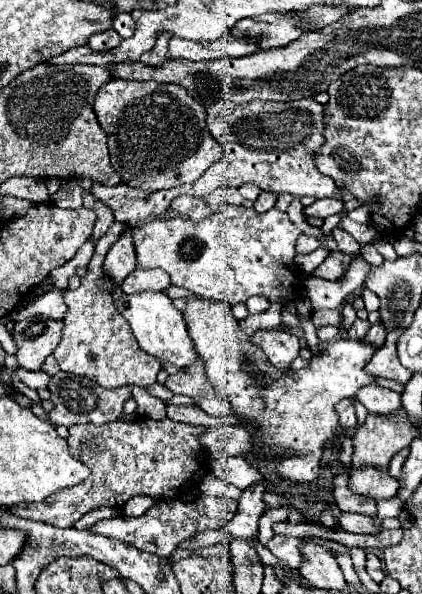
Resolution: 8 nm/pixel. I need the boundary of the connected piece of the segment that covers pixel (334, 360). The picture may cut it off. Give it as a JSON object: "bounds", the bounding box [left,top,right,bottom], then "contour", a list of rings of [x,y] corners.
{"bounds":[183,294,373,484],"contour":[[[191,294],[185,298],[185,304],[183,318],[197,354],[205,362],[207,380],[221,398],[231,402],[233,412],[257,430],[259,444],[255,446],[261,450],[259,458],[281,480],[289,480],[291,484],[313,482],[321,470],[323,450],[337,436],[339,420],[335,404],[355,396],[361,386],[373,382],[373,376],[365,372],[373,350],[357,340],[341,338],[329,342],[319,356],[313,356],[307,368],[295,370],[289,376],[289,372],[277,370],[263,348],[251,342],[249,334],[239,328],[227,302]]]}

